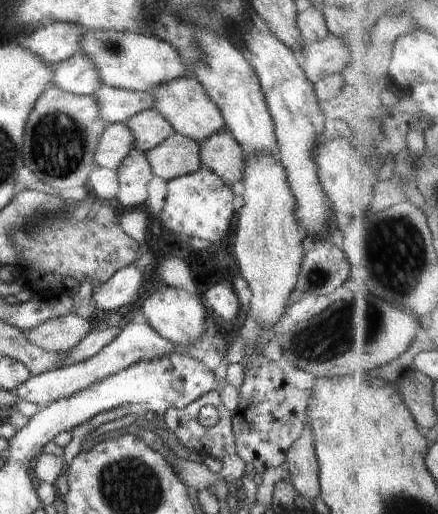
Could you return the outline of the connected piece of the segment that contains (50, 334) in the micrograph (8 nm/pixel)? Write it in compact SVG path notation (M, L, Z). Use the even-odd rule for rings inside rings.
M76 313L44 321L42 325L23 333L32 345L56 353L72 351L93 330L92 320Z

